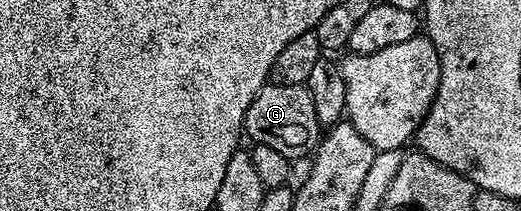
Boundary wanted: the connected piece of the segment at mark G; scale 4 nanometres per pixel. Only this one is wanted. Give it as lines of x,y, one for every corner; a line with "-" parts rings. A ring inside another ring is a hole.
268,83
261,91
257,91
253,103
249,103
243,119
243,133
246,140
248,137
248,142
273,147
273,151
294,159
306,157
312,152
313,146
320,140
321,127
312,111
312,103
304,86

